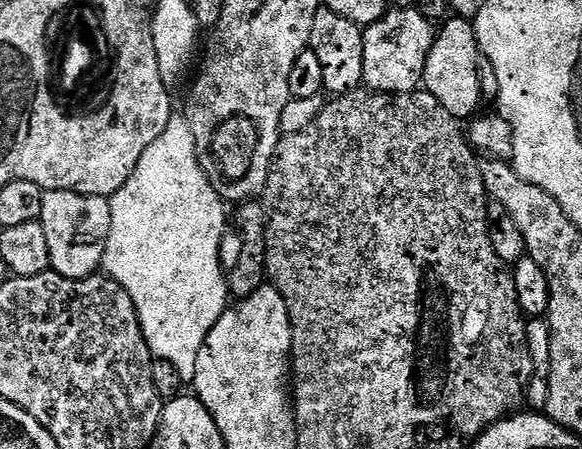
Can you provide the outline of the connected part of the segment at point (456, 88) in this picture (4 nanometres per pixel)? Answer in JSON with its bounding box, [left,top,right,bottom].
[424,17,480,116]

